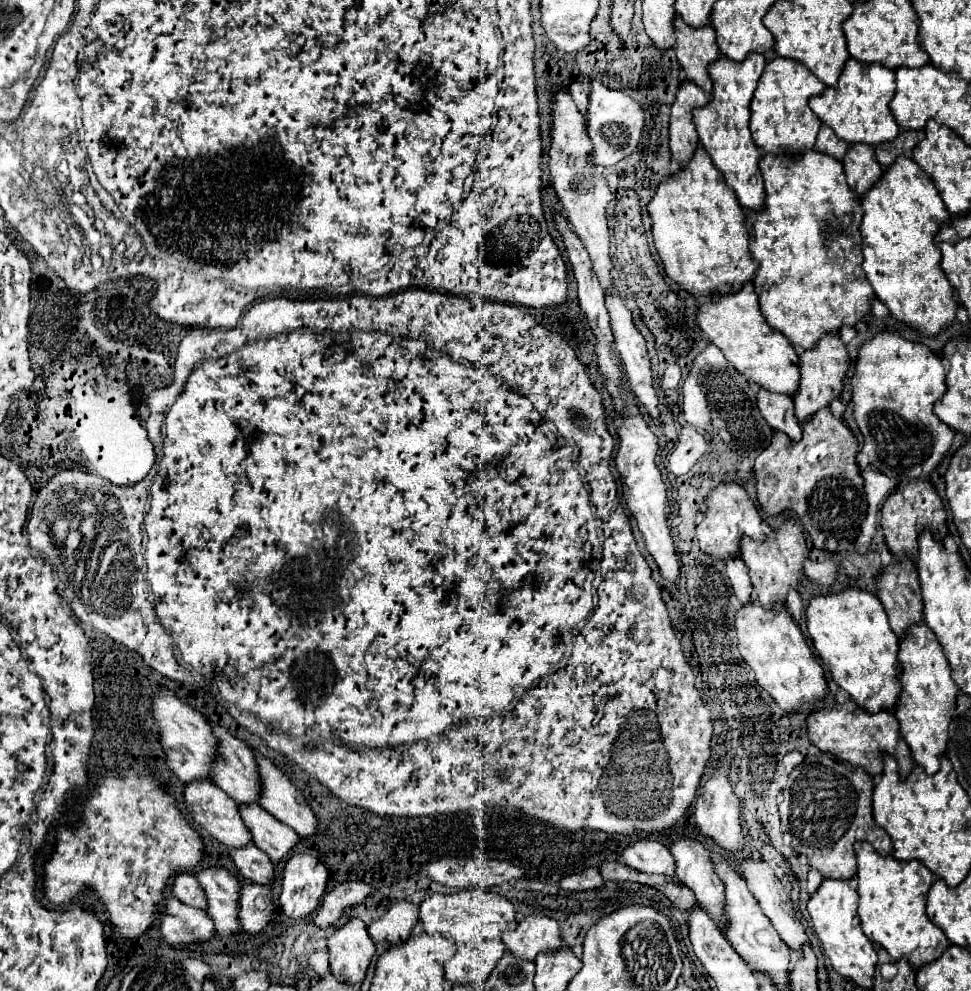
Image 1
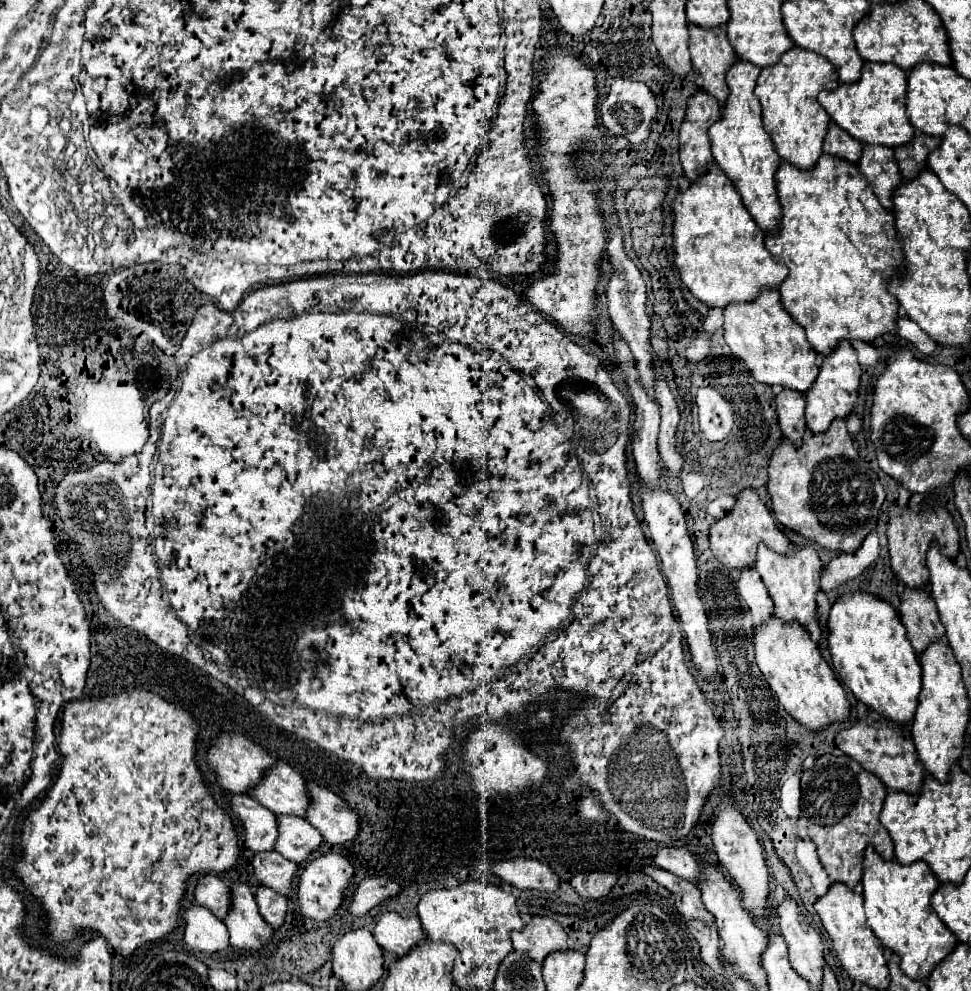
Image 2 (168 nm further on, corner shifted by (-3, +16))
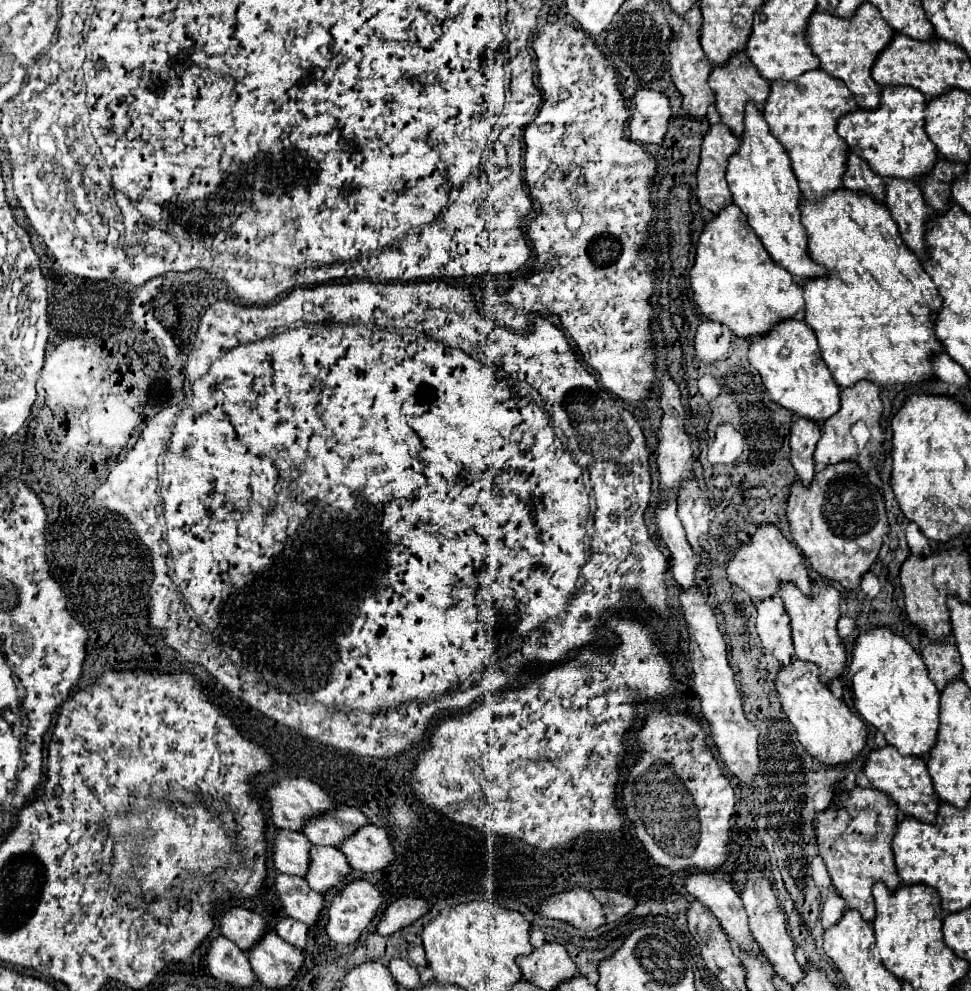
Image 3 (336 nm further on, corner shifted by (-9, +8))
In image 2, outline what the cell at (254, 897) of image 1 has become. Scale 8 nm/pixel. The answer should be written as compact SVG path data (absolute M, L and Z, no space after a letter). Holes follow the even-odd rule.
M260 886L258 894L256 894L256 902L258 902L262 918L272 928L278 930L284 924L284 918L286 918L286 912L288 912L288 900L284 896L278 896L276 892L270 892L270 888Z

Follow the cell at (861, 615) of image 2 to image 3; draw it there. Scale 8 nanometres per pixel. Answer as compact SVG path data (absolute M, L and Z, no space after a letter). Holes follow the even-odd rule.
M884 626L860 632L854 640L846 682L850 684L854 708L866 723L884 735L888 744L902 754L928 754L936 742L940 692L908 640Z

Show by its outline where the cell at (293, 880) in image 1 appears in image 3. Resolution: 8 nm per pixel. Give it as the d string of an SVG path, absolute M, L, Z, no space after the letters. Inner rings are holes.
M348 880L328 906L326 932L330 940L352 944L380 908L380 892L366 880Z

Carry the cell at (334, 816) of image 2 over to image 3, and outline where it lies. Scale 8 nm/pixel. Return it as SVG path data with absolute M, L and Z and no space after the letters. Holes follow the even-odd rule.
M374 824L358 828L352 836L342 840L338 848L344 852L348 864L360 872L384 870L394 860L386 830Z

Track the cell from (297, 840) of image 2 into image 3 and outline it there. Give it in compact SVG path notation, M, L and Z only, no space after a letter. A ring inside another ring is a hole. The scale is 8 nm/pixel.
M312 846L308 864L308 884L316 892L326 892L338 886L350 872L346 856L332 846Z

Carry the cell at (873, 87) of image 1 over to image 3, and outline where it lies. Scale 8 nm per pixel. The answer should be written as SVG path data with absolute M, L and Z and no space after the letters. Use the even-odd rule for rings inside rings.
M882 86L880 106L876 110L854 110L838 120L838 134L846 140L850 150L864 158L880 176L896 176L916 180L932 170L938 154L924 132L924 104L926 98L916 88Z

